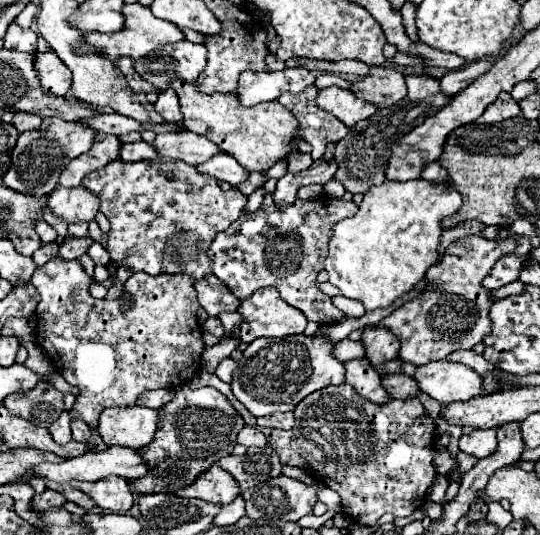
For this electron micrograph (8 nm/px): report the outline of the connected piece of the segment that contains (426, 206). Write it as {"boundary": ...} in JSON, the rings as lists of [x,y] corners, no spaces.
{"boundary":[[[426,179],[412,181],[384,181],[378,187],[368,189],[358,207],[358,213],[352,219],[344,219],[336,225],[334,237],[330,241],[326,271],[330,283],[342,291],[344,297],[356,299],[364,305],[366,311],[390,307],[398,297],[412,291],[414,285],[424,277],[428,267],[438,259],[438,243],[442,235],[440,221],[448,215],[454,215],[462,205],[460,193],[448,183],[430,183]]]}

